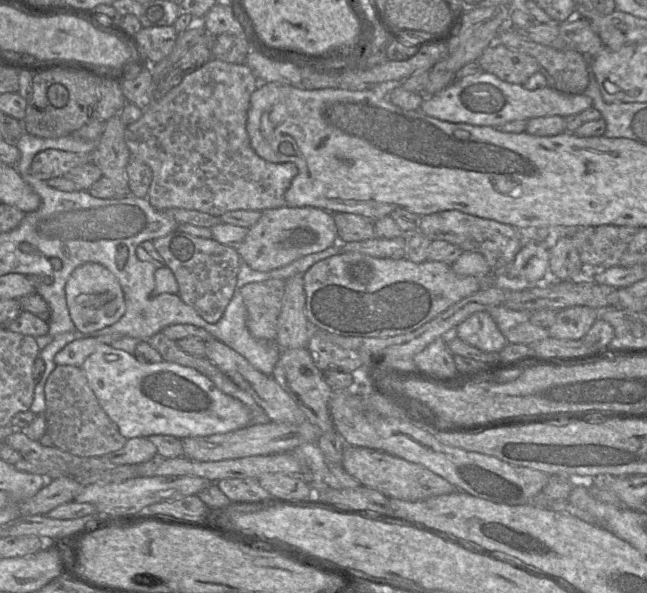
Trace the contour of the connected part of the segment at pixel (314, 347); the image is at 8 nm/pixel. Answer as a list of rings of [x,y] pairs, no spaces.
[[[318,333],[310,336],[307,348],[320,371],[338,369],[352,373],[361,367],[361,361],[352,353],[333,344]]]

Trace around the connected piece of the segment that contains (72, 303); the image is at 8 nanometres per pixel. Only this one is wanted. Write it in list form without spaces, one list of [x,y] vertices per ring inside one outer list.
[[[98,263],[78,266],[65,285],[70,317],[76,329],[84,334],[110,326],[121,319],[126,311],[122,288],[112,272]]]

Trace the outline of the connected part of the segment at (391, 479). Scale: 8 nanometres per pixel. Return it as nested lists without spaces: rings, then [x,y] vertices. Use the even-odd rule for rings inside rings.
[[[346,445],[342,467],[348,474],[356,478],[361,485],[377,490],[389,498],[417,501],[432,496],[450,494],[458,490],[444,478],[419,464],[406,461],[386,452],[364,447]]]

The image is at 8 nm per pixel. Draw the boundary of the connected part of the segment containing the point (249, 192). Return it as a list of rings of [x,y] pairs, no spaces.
[[[212,57],[163,98],[152,101],[139,120],[126,125],[124,140],[130,154],[152,170],[147,199],[155,209],[183,208],[219,217],[229,211],[265,211],[285,206],[284,195],[298,173],[297,166],[262,159],[252,148],[246,129],[250,98],[258,86],[259,81],[245,63],[233,64]]]

